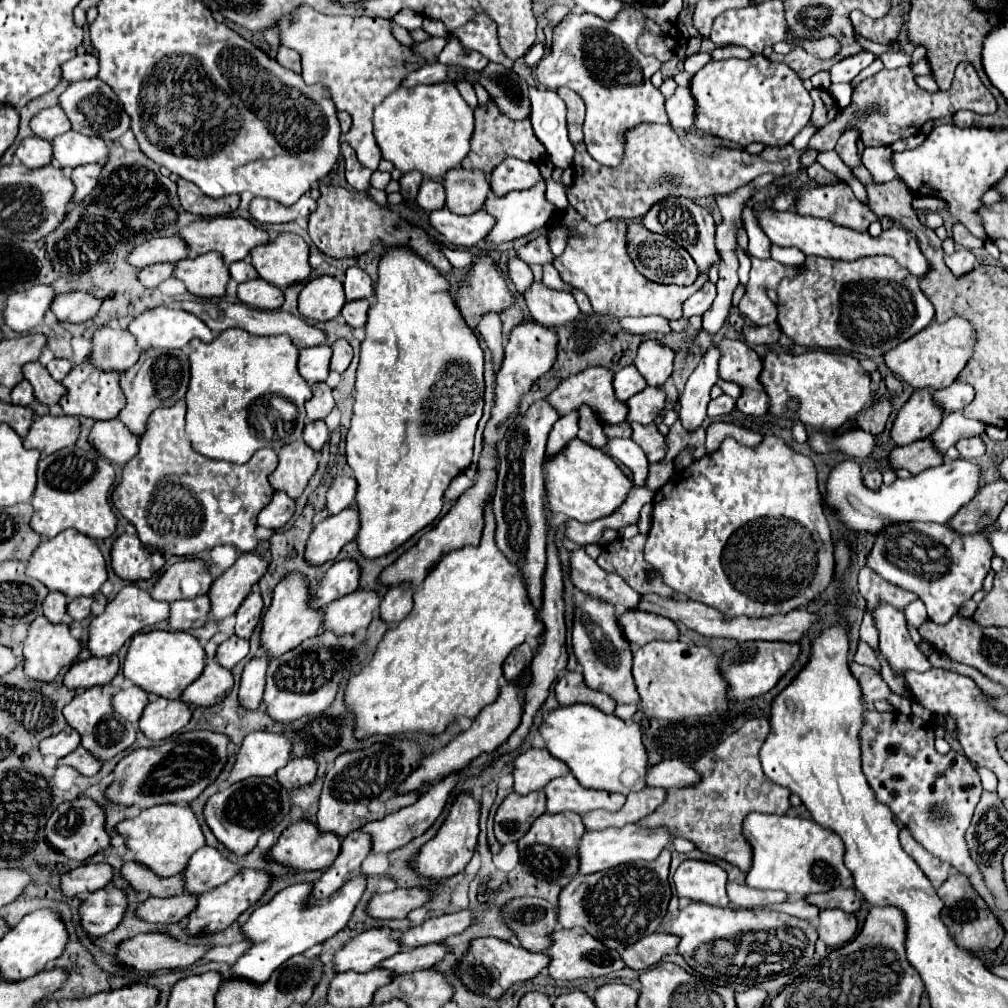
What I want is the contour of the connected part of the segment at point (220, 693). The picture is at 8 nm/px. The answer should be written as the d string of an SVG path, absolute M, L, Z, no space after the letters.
M218 632L214 634L208 644L206 644L206 668L202 672L202 676L192 682L192 686L188 686L184 690L184 702L188 702L190 706L212 706L220 700L224 700L224 696L228 696L228 692L234 686L234 676L228 668L220 666L216 662L216 648L228 640L226 634Z

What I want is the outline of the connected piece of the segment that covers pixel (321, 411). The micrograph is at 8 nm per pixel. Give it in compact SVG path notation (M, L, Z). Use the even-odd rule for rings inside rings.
M316 382L312 384L312 392L314 396L306 404L306 414L310 420L324 420L334 408L332 388L326 382Z

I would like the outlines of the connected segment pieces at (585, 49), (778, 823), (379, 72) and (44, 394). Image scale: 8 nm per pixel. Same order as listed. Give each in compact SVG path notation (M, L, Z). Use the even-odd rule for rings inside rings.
M626 6L622 8L614 20L602 20L596 14L566 14L564 20L554 28L552 50L546 58L542 58L536 66L536 78L542 86L550 90L558 90L560 86L572 88L586 104L586 122L584 122L584 142L594 160L604 166L618 166L624 158L624 134L638 126L640 122L668 122L664 110L664 98L658 88L652 86L650 76L660 70L662 62L654 56L646 56L638 48L638 38L646 30L646 16Z
M752 812L744 820L744 836L754 850L752 870L746 876L746 884L752 888L784 890L790 896L804 898L816 892L828 892L850 878L850 870L844 866L842 838L814 820Z
M300 6L296 10L296 16L284 16L280 20L280 38L282 44L296 50L302 56L302 78L306 84L324 84L332 92L332 100L336 104L336 110L346 110L352 116L352 128L348 134L342 134L342 140L348 142L360 160L362 166L376 170L382 154L376 146L374 134L372 134L372 112L376 104L380 104L390 92L402 86L404 78L414 72L416 68L422 68L426 60L412 48L402 46L390 28L390 20L384 18L366 18L366 16L324 16L310 6Z
M32 362L32 364L26 364L24 366L24 376L26 380L32 384L34 388L34 396L40 404L44 406L54 406L60 402L60 398L66 394L66 388L56 382L50 372L38 364L38 362Z

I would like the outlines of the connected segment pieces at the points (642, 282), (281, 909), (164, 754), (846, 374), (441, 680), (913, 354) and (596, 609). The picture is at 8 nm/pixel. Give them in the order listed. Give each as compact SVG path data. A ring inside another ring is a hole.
M568 206L562 212L556 212L552 226L558 226L570 234L566 250L554 260L554 268L560 272L564 282L574 284L582 290L596 312L606 312L616 318L622 316L648 316L658 314L664 318L680 318L682 302L702 288L708 282L708 274L700 274L692 286L664 286L644 278L632 264L626 252L626 222L624 220L606 220L598 226L588 224L578 212Z
M356 876L356 880L346 882L338 892L334 892L330 898L324 900L312 900L312 882L302 882L284 888L278 892L268 904L256 908L248 922L242 926L246 938L252 940L252 948L240 956L232 964L234 976L252 980L252 982L266 982L270 974L288 958L302 954L304 950L312 948L314 944L326 942L336 932L344 930L350 922L356 904L360 902L364 890L366 890L368 876Z
M192 730L172 736L160 746L132 750L114 768L116 782L108 788L108 798L124 806L150 808L158 804L190 804L198 798L224 770L232 750L226 734L210 730Z
M772 350L764 358L764 370L760 378L770 396L770 412L776 418L782 418L788 398L800 398L798 418L806 426L822 432L836 432L844 422L852 420L874 400L870 374L860 366L858 358L844 352L812 350L792 356Z
M488 504L484 512L486 528L480 546L450 552L432 568L414 594L412 612L384 634L372 660L360 674L348 680L346 704L356 716L356 738L362 740L372 734L410 734L420 730L440 734L456 716L474 720L484 706L496 702L496 696L500 694L498 682L502 678L502 664L508 654L518 644L538 638L544 632L544 624L536 616L538 610L532 606L532 600L528 600L526 578L496 546L496 524L490 508L492 506Z
M950 318L944 324L932 322L912 338L900 342L896 348L892 348L888 354L884 354L886 366L898 374L904 382L908 382L912 388L946 388L950 386L960 370L966 366L968 358L972 356L974 346L974 332L972 326L964 318Z
M586 598L582 606L574 610L574 630L572 630L572 648L584 670L584 682L592 690L606 692L618 704L638 704L640 696L636 692L636 684L632 678L632 652L630 642L624 638L616 608L612 604L604 604L596 598Z

